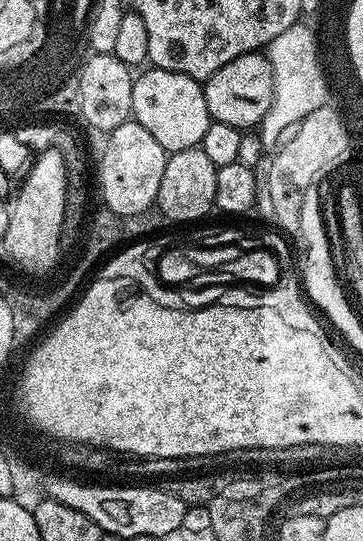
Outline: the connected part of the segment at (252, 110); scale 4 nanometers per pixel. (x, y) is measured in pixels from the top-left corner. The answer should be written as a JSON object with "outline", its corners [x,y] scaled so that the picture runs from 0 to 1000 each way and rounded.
{"outline":[[[722,94],[678,96],[642,115],[609,122],[559,155],[565,196],[576,196],[584,222],[623,226],[661,240],[691,240],[713,233],[755,181],[755,133],[738,105]]]}

